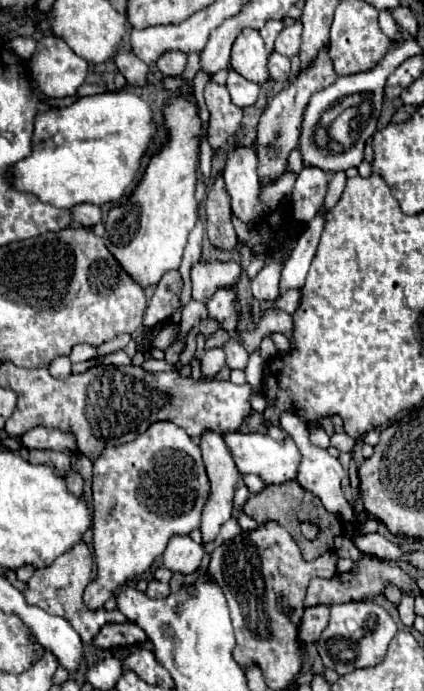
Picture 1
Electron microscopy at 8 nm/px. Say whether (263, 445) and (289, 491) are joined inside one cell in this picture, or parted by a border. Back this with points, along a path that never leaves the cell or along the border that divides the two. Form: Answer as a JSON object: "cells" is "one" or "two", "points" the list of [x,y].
{"cells":"two","points":[[267,485],[283,484],[284,482],[294,481],[295,479],[297,479]]}

